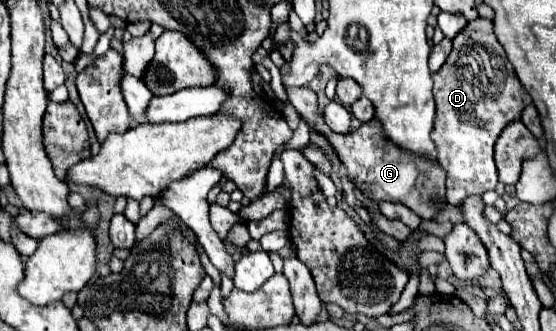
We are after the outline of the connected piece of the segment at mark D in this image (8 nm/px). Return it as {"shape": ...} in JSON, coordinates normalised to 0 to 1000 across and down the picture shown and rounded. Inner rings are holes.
{"shape":[[[869,54],[840,73],[840,85],[815,121],[815,157],[797,205],[779,224],[779,248],[786,350],[775,417],[786,435],[790,495],[804,520],[804,610],[826,622],[836,592],[890,574],[890,423],[915,369],[937,356],[937,338],[955,308],[955,290],[912,181],[887,97],[887,66]],[[879,278],[897,284],[879,290]]]}

